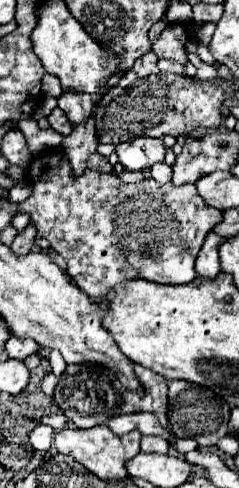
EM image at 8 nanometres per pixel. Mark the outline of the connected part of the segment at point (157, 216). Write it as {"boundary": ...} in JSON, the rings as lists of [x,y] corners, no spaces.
{"boundary":[[[62,147],[52,151],[50,157],[34,159],[28,169],[28,179],[32,183],[32,195],[18,203],[18,213],[30,215],[30,223],[36,227],[36,235],[48,239],[50,247],[66,259],[68,273],[92,299],[106,297],[116,285],[130,279],[144,279],[164,285],[182,285],[194,281],[194,259],[204,243],[204,237],[216,223],[222,221],[222,211],[206,205],[194,185],[174,185],[172,181],[160,185],[154,179],[124,183],[112,173],[98,173],[90,169],[74,177]]]}

